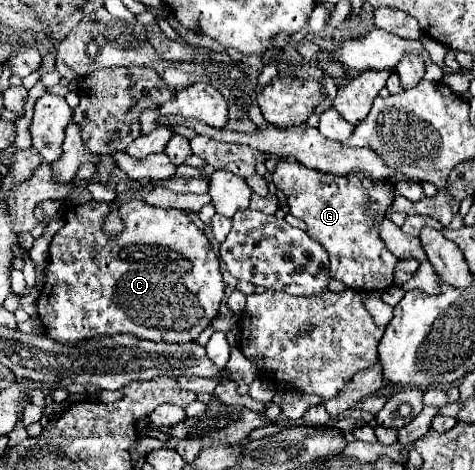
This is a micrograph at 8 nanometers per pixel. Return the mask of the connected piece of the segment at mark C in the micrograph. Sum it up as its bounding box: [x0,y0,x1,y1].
[36,201,224,345]

